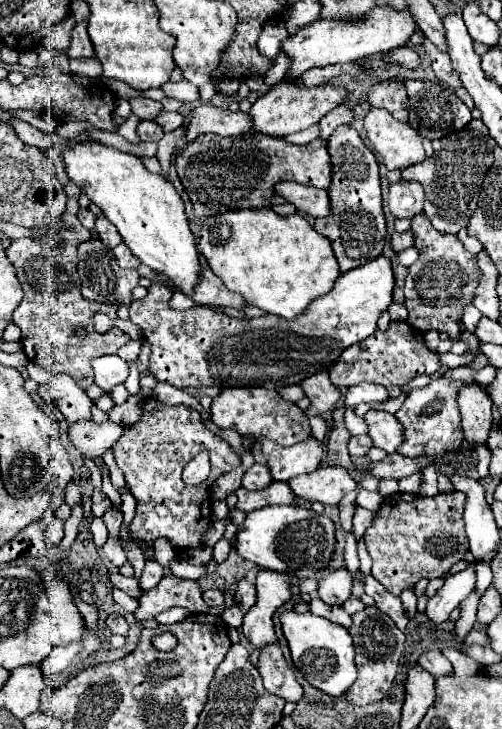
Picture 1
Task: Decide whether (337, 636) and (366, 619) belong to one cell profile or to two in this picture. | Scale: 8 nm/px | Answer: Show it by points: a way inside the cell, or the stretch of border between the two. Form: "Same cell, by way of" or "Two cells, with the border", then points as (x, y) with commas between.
Two cells, with the border (344, 696), (358, 676), (358, 666), (355, 662), (355, 645), (348, 629)

